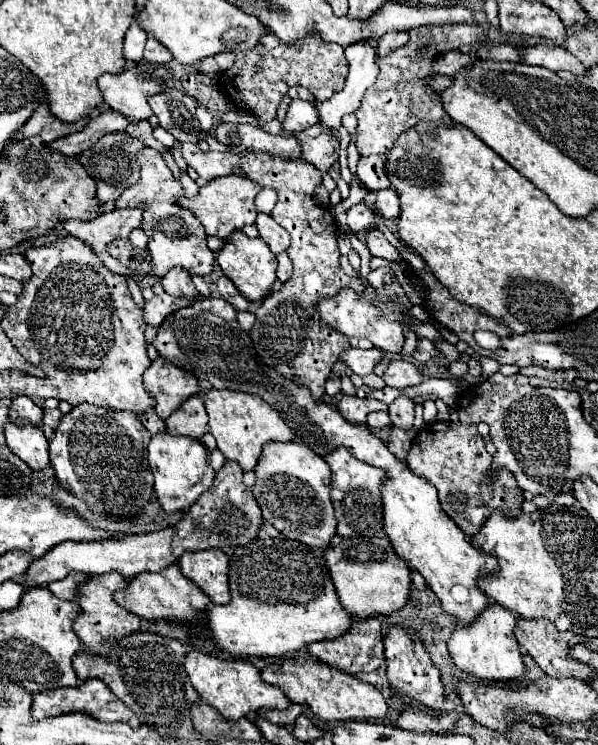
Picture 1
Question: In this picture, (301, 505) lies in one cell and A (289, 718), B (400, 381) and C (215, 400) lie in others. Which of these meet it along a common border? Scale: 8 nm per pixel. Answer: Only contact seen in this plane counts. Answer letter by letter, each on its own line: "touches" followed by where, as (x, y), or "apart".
A: apart
B: apart
C: touches (265, 444)

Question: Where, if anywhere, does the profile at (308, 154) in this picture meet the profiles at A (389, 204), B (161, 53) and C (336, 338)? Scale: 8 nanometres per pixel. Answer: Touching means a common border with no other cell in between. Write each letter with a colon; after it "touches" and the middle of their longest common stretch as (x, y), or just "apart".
A: apart
B: apart
C: touches (312, 164)

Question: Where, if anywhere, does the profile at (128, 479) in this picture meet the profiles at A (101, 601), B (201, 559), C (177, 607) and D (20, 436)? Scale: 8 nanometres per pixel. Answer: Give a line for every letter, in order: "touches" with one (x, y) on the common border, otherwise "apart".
A: apart
B: apart
C: apart
D: touches (48, 454)

